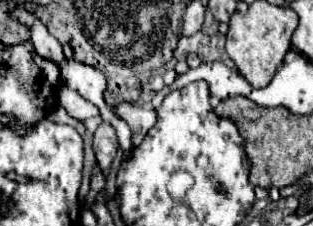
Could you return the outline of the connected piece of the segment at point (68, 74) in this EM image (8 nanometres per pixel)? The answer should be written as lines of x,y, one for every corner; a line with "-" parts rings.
63,60
59,68
61,68
63,82
71,90
77,90
85,100
99,106
99,110
107,122
115,120
113,110
103,100
103,92
107,88
107,80
105,80
103,72
99,72
97,68
91,68
89,64
79,64
77,60

